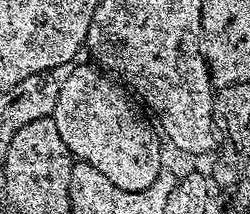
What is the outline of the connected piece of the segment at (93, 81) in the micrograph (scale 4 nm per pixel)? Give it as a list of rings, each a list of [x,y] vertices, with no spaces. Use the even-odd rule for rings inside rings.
[[[74,66],[74,71],[61,79],[59,101],[55,101],[51,116],[55,125],[59,125],[59,137],[67,141],[67,149],[74,157],[99,169],[99,173],[103,173],[103,177],[119,189],[147,189],[147,185],[163,173],[162,140],[158,132],[154,128],[153,132],[141,120],[140,113],[129,104],[129,95],[108,74],[102,73],[96,66],[88,66]]]

